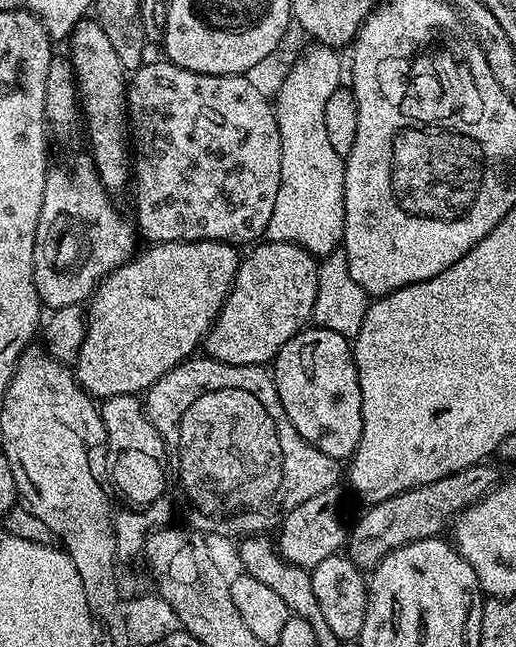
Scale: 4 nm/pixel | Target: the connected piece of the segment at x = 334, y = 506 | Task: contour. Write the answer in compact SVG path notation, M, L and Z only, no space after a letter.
M335 487L322 494L314 494L314 498L283 513L282 523L279 525L278 551L292 567L310 570L318 566L318 562L337 555L345 547L350 532L346 524L344 528L344 516L340 513L340 491L339 487Z

